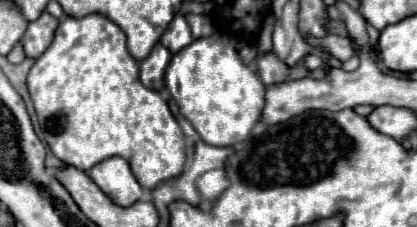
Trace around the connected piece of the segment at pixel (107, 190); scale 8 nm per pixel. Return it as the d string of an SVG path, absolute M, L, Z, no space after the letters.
M109 157L97 163L89 169L89 177L109 199L113 199L113 203L121 207L129 207L143 197L143 187L123 157Z

